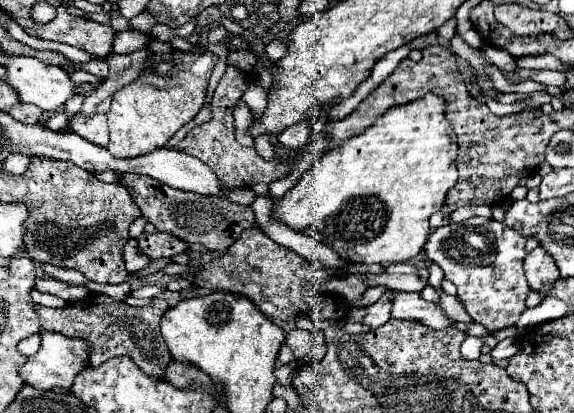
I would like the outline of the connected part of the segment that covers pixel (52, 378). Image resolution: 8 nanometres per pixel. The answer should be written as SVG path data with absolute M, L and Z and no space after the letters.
M44 331L40 351L36 355L28 357L28 361L20 369L20 375L26 383L36 385L42 391L50 391L50 389L68 391L72 387L74 377L86 367L86 353L88 351L90 351L90 345L86 345L86 341L82 341L82 339L68 339L60 333Z

